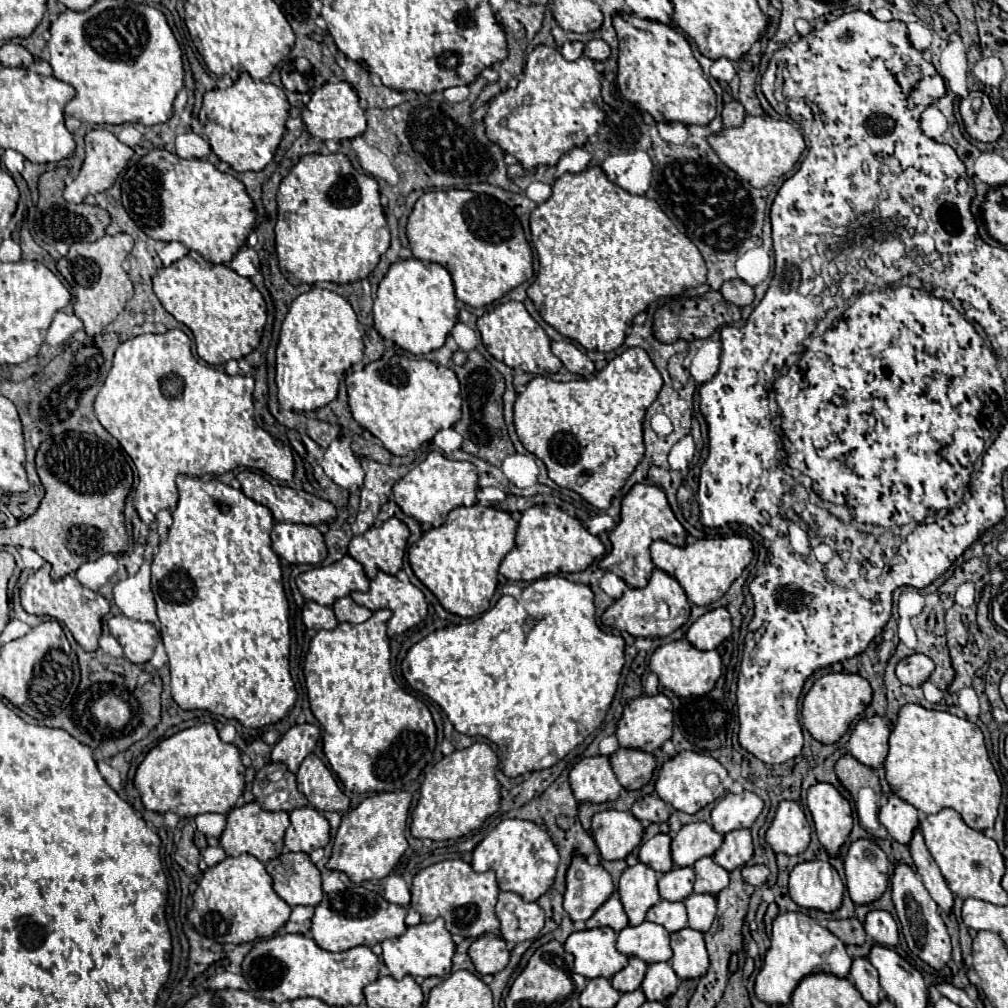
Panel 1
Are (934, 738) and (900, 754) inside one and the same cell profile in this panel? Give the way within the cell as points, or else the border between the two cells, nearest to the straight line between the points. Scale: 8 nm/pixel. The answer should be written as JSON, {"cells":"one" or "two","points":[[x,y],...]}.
{"cells":"one","points":[[915,741]]}

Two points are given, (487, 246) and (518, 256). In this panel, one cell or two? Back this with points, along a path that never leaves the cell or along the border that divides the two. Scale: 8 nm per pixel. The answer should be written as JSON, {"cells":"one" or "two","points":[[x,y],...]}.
{"cells":"one","points":[[502,254]]}

